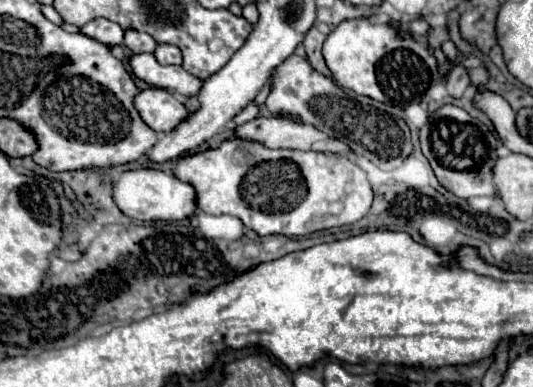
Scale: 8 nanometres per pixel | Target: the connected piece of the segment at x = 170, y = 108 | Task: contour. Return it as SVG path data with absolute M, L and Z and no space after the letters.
M156 87L140 91L138 97L134 97L134 105L142 121L146 121L146 125L158 133L176 129L190 115L186 105L180 103L170 91Z

